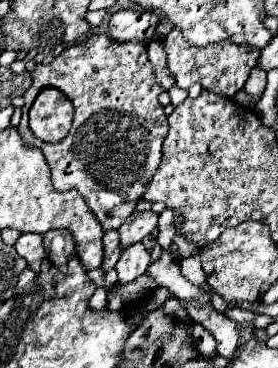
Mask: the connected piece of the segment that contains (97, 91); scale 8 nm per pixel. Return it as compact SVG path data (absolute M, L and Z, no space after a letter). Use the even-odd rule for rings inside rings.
M98 35L98 41L66 47L48 65L38 63L32 73L32 87L24 93L24 107L18 131L26 145L38 147L44 153L52 171L54 187L58 191L66 191L72 187L78 189L86 205L92 209L92 213L104 227L104 231L118 229L126 221L126 217L134 211L138 199L144 195L148 179L152 179L160 163L160 147L168 133L168 121L162 105L158 103L160 93L162 87L152 77L152 65L146 55L146 45L132 41L118 43L106 35ZM44 87L60 89L74 105L74 123L62 143L38 143L38 137L28 127L28 109L32 107L38 91Z

